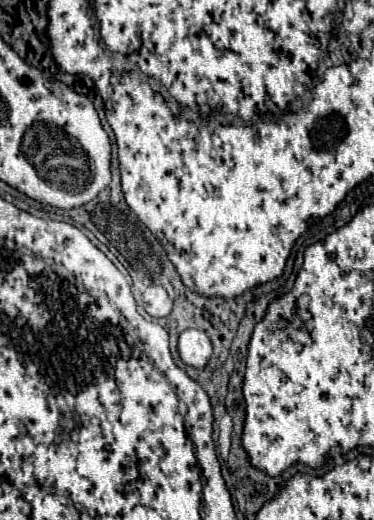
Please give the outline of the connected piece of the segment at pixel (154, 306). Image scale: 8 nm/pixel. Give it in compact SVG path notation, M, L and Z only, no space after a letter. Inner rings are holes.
M150 285L144 291L144 309L150 317L156 317L156 319L166 317L172 311L172 299L168 297L164 287Z

